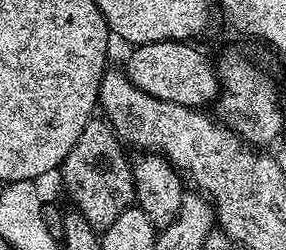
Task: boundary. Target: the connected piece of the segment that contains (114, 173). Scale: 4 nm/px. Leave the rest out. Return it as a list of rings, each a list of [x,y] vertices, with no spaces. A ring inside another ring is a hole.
[[[92,117],[81,129],[77,145],[69,149],[61,168],[63,187],[71,198],[70,206],[80,211],[96,233],[102,233],[125,213],[127,207],[135,203],[135,186],[131,176],[131,163],[128,152],[110,123],[103,117]],[[124,151],[124,152],[123,152]]]

